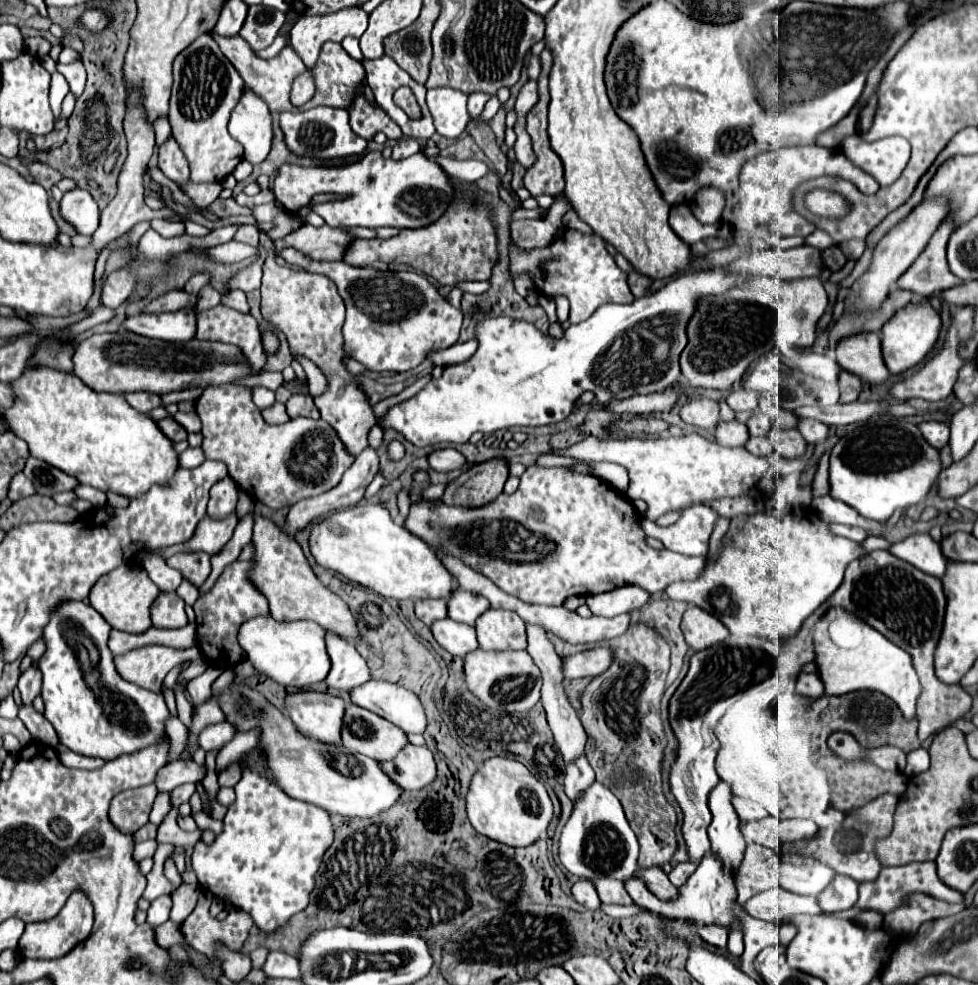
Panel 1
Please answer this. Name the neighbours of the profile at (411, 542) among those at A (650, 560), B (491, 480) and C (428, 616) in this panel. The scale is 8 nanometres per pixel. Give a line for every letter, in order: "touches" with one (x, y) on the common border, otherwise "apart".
A: touches (421, 539)
B: apart
C: touches (431, 598)

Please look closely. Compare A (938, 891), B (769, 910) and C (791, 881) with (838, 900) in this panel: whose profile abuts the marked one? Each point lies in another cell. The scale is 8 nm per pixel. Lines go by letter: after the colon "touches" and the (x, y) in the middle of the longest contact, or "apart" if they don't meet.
A: touches (858, 895)
B: touches (818, 905)
C: touches (825, 885)

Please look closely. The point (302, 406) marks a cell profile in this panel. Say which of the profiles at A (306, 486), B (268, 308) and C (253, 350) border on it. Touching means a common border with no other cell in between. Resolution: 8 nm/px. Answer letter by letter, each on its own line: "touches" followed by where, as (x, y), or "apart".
A: touches (305, 416)
B: touches (316, 407)
C: apart

